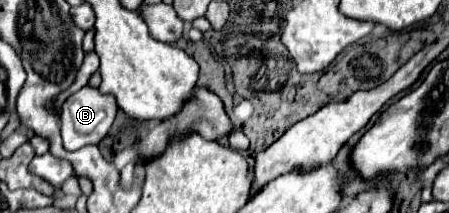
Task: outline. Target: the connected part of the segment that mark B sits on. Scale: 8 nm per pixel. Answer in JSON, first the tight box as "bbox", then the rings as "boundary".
{"bbox":[62,86,118,150],"boundary":[[[84,86],[78,92],[74,92],[62,104],[62,140],[64,140],[64,148],[66,150],[78,150],[86,144],[98,144],[108,134],[116,112],[118,112],[118,106],[116,106],[112,94],[100,94],[92,86]]]}

